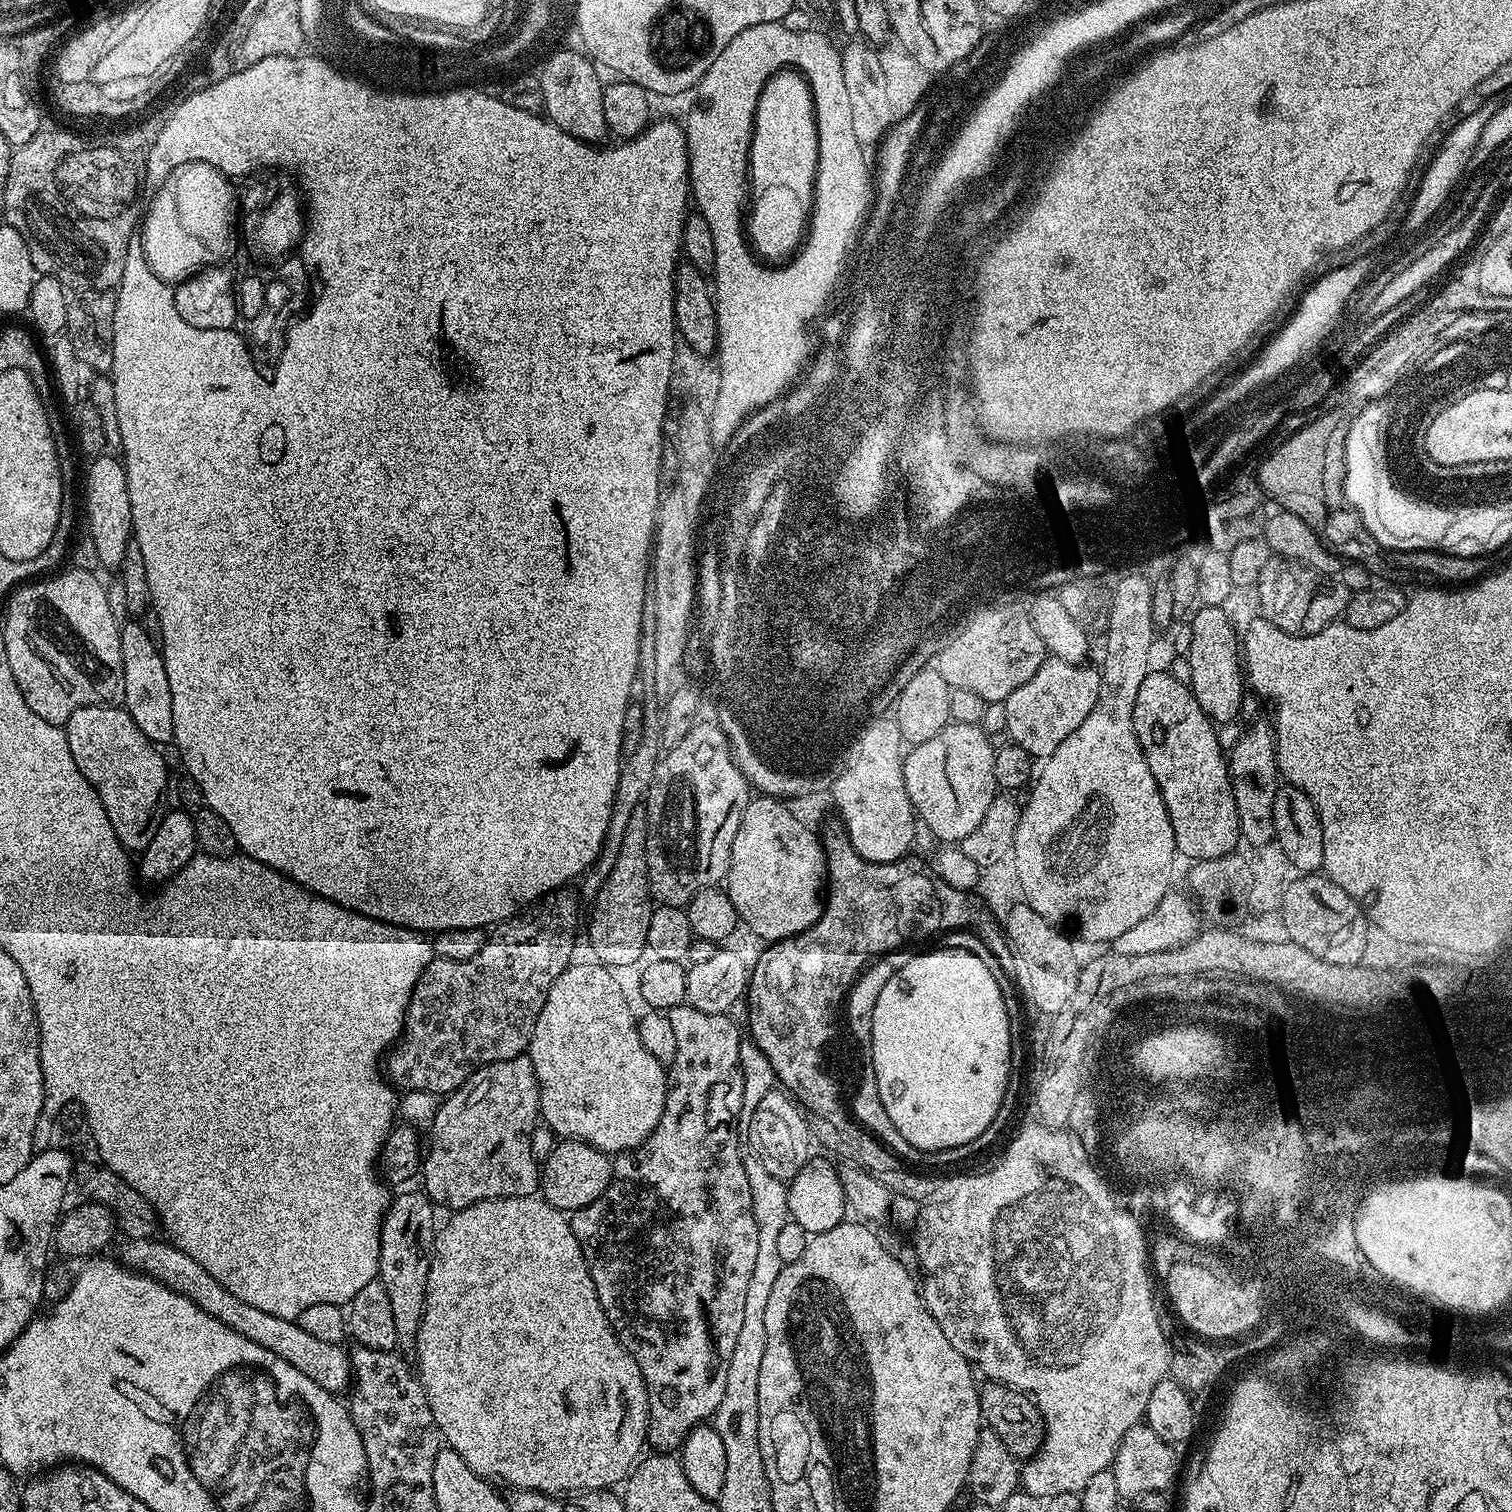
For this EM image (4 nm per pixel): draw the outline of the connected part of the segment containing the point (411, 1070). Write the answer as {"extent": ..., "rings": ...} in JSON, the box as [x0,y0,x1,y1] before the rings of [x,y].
{"extent":[387,887,582,1098],"rings":[[[571,887],[557,888],[523,909],[520,915],[495,925],[474,958],[466,962],[432,959],[412,991],[408,1013],[404,1015],[404,1030],[387,1053],[387,1079],[397,1089],[426,1090],[443,1098],[459,1090],[480,1068],[525,1055],[550,986],[554,986],[558,974],[573,963],[576,927],[582,924],[580,908],[582,901]]]}

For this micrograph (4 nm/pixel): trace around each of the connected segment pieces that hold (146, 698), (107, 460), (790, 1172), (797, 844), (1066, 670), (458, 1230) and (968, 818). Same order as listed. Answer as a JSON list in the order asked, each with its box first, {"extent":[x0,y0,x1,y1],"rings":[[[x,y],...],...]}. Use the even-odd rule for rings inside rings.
[{"extent":[120,622,174,746],"rings":[[[140,622],[120,625],[122,646],[122,674],[124,675],[124,698],[122,707],[138,724],[146,738],[157,746],[173,743],[174,702],[170,702],[170,678],[166,678],[164,654],[157,637],[152,636]]]},{"extent":[84,454,133,569],"rings":[[[101,454],[91,461],[88,468],[88,477],[84,484],[88,489],[84,492],[84,500],[88,503],[88,528],[92,531],[92,548],[96,551],[96,556],[108,568],[119,569],[126,554],[128,541],[133,539],[132,535],[132,511],[130,510],[130,494],[128,493],[128,483],[124,473],[124,465],[115,455]]]},{"extent":[746,1090,810,1182],"rings":[[[773,1090],[758,1102],[758,1110],[750,1118],[750,1130],[746,1133],[746,1144],[750,1147],[751,1155],[757,1156],[766,1166],[769,1174],[774,1178],[791,1182],[795,1176],[806,1166],[810,1159],[808,1146],[810,1137],[808,1132],[808,1120],[799,1104],[787,1091]]]},{"extent":[726,794,826,942],"rings":[[[756,794],[749,799],[746,810],[742,814],[742,822],[738,822],[738,834],[734,834],[734,846],[730,850],[730,862],[728,863],[728,875],[726,877],[726,891],[730,902],[734,902],[734,910],[739,923],[744,924],[756,936],[761,936],[764,942],[775,942],[785,940],[788,936],[797,936],[798,933],[806,931],[814,922],[818,922],[822,911],[822,893],[826,888],[826,861],[824,851],[820,845],[820,837],[815,831],[812,832],[787,808],[789,806],[783,799],[774,796]]]},{"extent":[1002,658,1100,758],"rings":[[[1046,658],[1030,682],[1022,682],[1014,694],[1002,701],[1006,706],[1004,732],[1007,739],[1022,746],[1022,750],[1034,758],[1052,756],[1060,743],[1082,726],[1086,714],[1090,714],[1094,702],[1098,702],[1100,674],[1095,667],[1087,668],[1086,665],[1084,662],[1071,664],[1059,658]]]},{"extent":[414,1194,648,1494],"rings":[[[536,1194],[483,1200],[453,1211],[449,1216],[452,1217],[445,1224],[443,1221],[439,1225],[432,1247],[426,1306],[414,1349],[418,1379],[424,1385],[424,1393],[443,1443],[453,1448],[464,1459],[466,1466],[470,1466],[470,1470],[492,1482],[501,1480],[502,1483],[509,1484],[507,1487],[512,1490],[528,1488],[532,1492],[549,1494],[583,1494],[616,1486],[612,1484],[619,1485],[631,1473],[645,1451],[643,1448],[646,1448],[648,1391],[642,1378],[642,1370],[638,1370],[638,1362],[620,1345],[619,1338],[612,1331],[612,1326],[598,1302],[590,1270],[584,1261],[569,1217]]]},{"extent":[904,722,998,842],"rings":[[[949,722],[934,738],[915,745],[904,758],[906,794],[917,817],[925,821],[940,842],[959,842],[978,827],[986,814],[998,785],[994,778],[996,748],[987,732],[975,724]]]}]

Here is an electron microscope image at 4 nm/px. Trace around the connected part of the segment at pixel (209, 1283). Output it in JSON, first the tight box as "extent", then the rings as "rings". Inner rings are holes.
{"extent":[118,1239,354,1394],"rings":[[[167,1239],[128,1240],[125,1245],[118,1253],[118,1259],[125,1268],[131,1268],[142,1276],[149,1276],[151,1280],[157,1280],[180,1296],[185,1296],[206,1314],[218,1318],[218,1322],[242,1334],[242,1338],[250,1338],[250,1342],[282,1358],[282,1362],[290,1362],[294,1370],[302,1370],[302,1374],[306,1374],[310,1382],[318,1382],[322,1390],[333,1394],[349,1391],[354,1380],[352,1362],[349,1353],[343,1352],[340,1344],[322,1342],[311,1334],[306,1334],[306,1330],[302,1330],[302,1326],[296,1320],[274,1318],[274,1314],[266,1314],[266,1310],[258,1310],[255,1306],[242,1302],[242,1298],[234,1298],[234,1294],[230,1294],[230,1290],[226,1290],[226,1286],[222,1286],[218,1278],[212,1277],[203,1266],[198,1266],[198,1262],[194,1262],[194,1258],[190,1258],[190,1254],[178,1250]]]}

